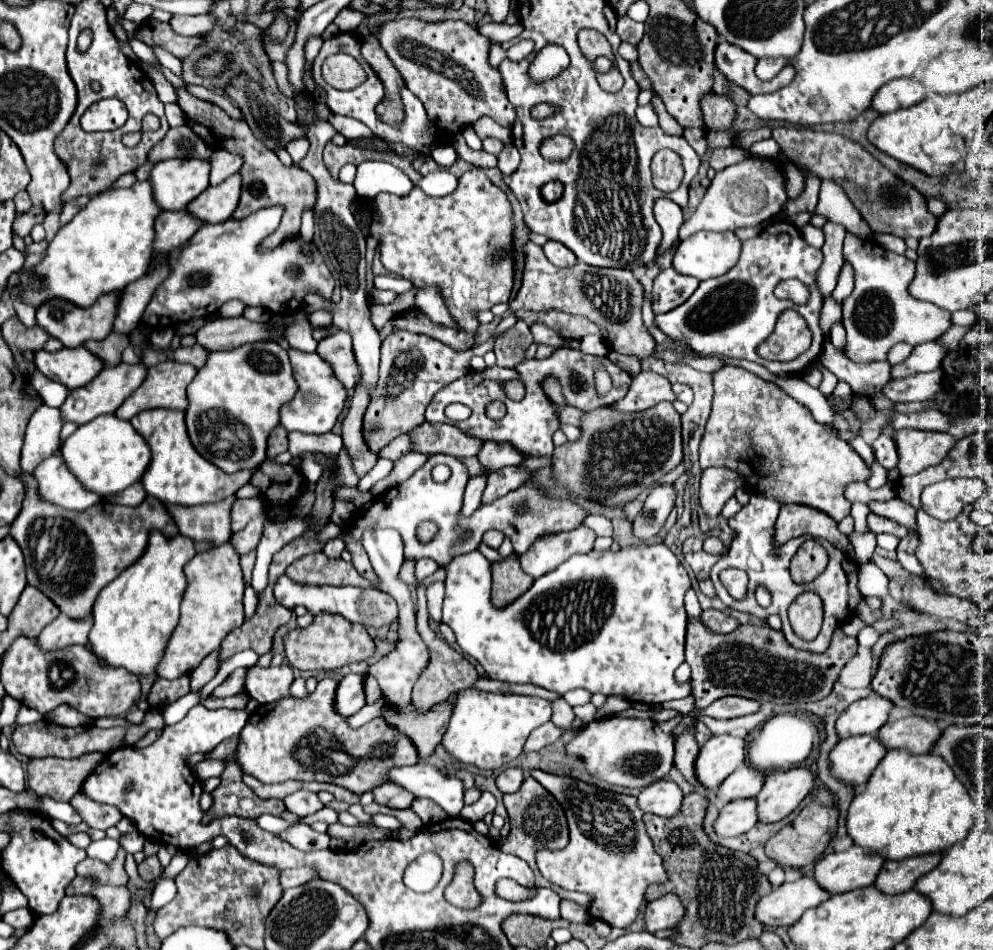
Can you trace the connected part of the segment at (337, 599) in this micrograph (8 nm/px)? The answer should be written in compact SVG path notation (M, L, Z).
M285 574L275 584L275 600L285 608L305 606L311 614L335 612L351 622L361 622L365 626L383 626L397 620L397 602L381 590L375 588L355 588L355 586L303 586L289 580Z

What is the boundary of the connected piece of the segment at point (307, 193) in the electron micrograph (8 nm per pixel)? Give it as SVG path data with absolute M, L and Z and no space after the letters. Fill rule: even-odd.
M175 88L177 90L177 104L183 110L187 118L187 126L211 148L225 148L227 152L239 154L243 158L243 166L239 170L243 184L241 184L241 200L237 204L237 210L233 212L235 218L245 218L251 212L267 206L281 206L283 208L283 220L279 224L279 230L275 230L265 246L259 246L259 252L269 252L271 248L277 248L285 240L293 240L299 234L301 228L301 214L305 208L313 208L315 204L315 180L309 172L297 168L297 166L283 166L275 152L263 146L257 138L253 140L253 132L247 126L245 120L235 120L231 118L223 108L211 102L197 100L189 96L185 88Z

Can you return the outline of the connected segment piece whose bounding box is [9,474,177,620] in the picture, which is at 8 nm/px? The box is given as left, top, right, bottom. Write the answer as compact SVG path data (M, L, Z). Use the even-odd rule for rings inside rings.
M31 474L23 476L23 482L27 486L25 502L19 516L11 522L9 534L25 554L27 582L39 588L61 610L61 614L69 618L81 620L92 613L97 594L143 556L149 530L159 530L165 538L173 538L177 534L177 526L169 510L163 508L163 504L153 496L147 496L135 508L99 500L83 512L71 512L59 506L41 504L35 496L35 478ZM39 518L55 518L57 528L61 528L61 548L53 548L41 558L35 554L29 540L29 530Z

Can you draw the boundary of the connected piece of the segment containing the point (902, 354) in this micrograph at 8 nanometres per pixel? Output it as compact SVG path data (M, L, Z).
M897 344L895 348L891 348L891 352L889 352L889 364L891 366L897 366L897 364L901 364L901 362L905 362L907 360L907 356L911 354L911 350L913 350L913 346L909 346L909 344Z

